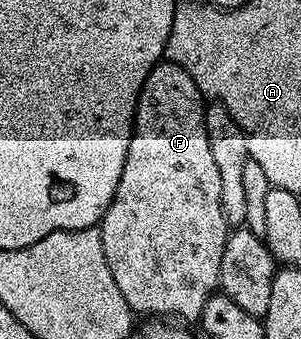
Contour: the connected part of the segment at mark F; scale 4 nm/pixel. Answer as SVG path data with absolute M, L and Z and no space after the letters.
M161 62L152 67L136 103L136 122L132 125L132 137L128 143L128 153L122 178L118 182L118 190L114 194L112 205L108 207L98 225L102 234L102 250L106 250L106 262L110 262L110 274L114 274L114 282L118 282L118 290L122 290L122 298L126 298L133 313L140 315L141 312L142 315L148 316L144 318L175 318L180 322L199 321L208 300L217 295L220 288L222 256L226 250L230 225L222 210L222 177L218 174L218 162L214 162L214 154L210 154L210 138L204 121L205 107L206 97L198 90L194 78L190 78L190 74L182 70L182 66L175 62Z

